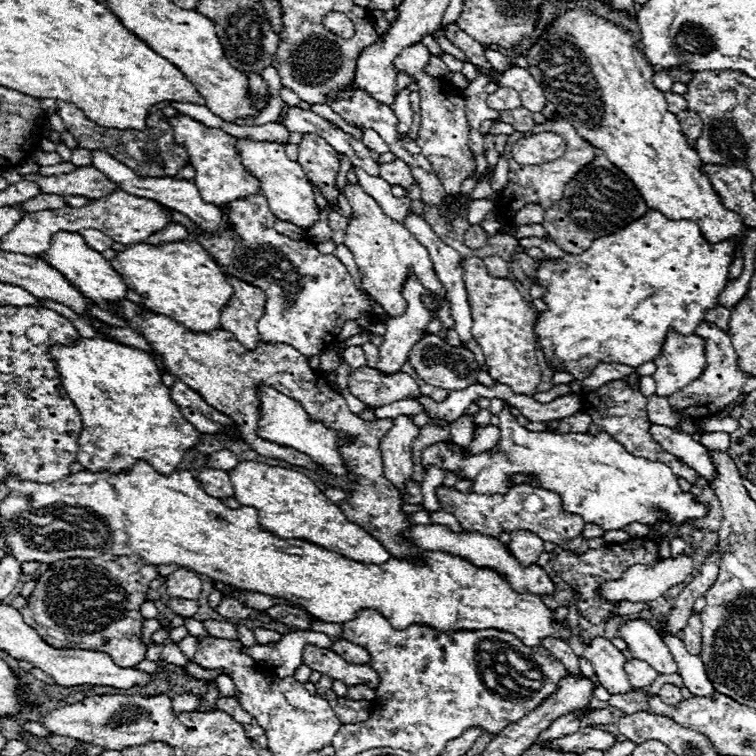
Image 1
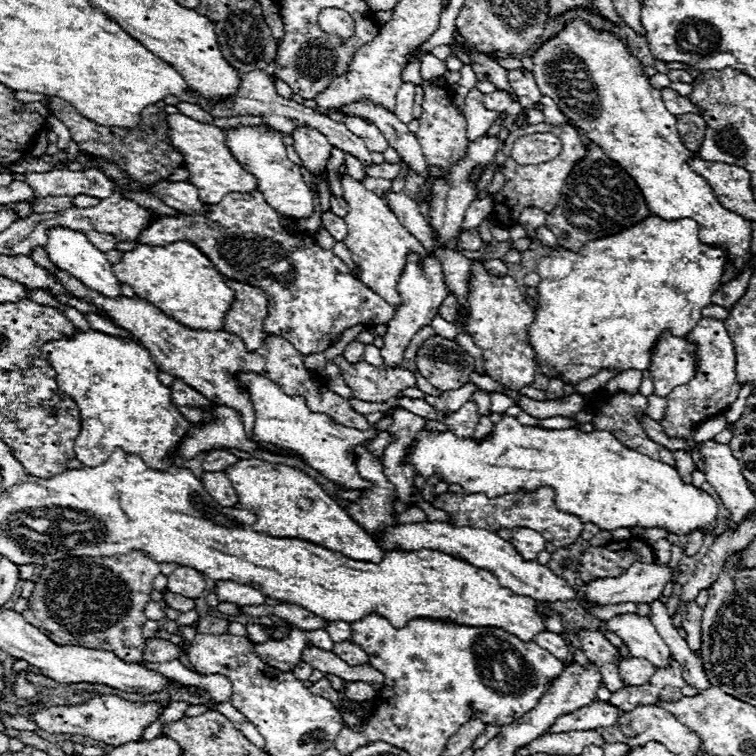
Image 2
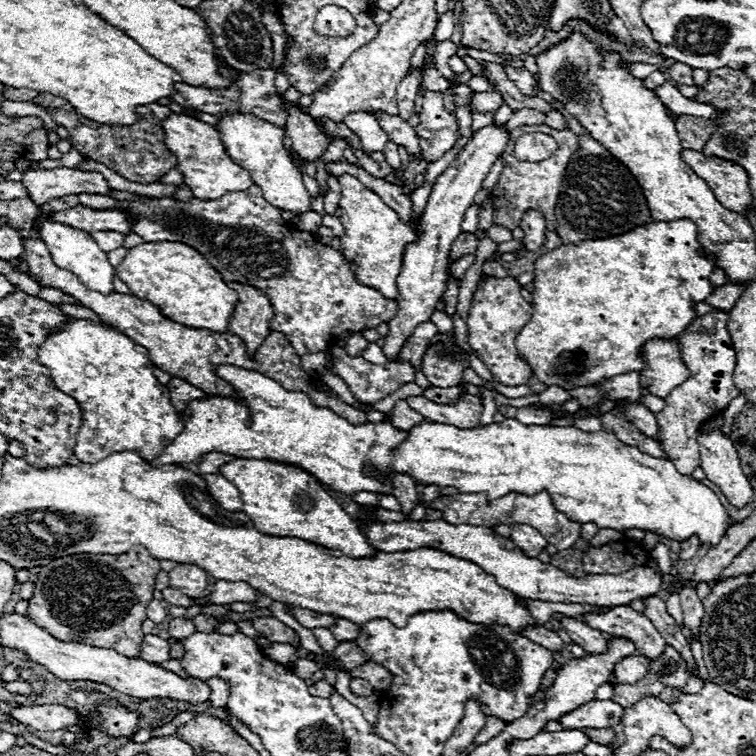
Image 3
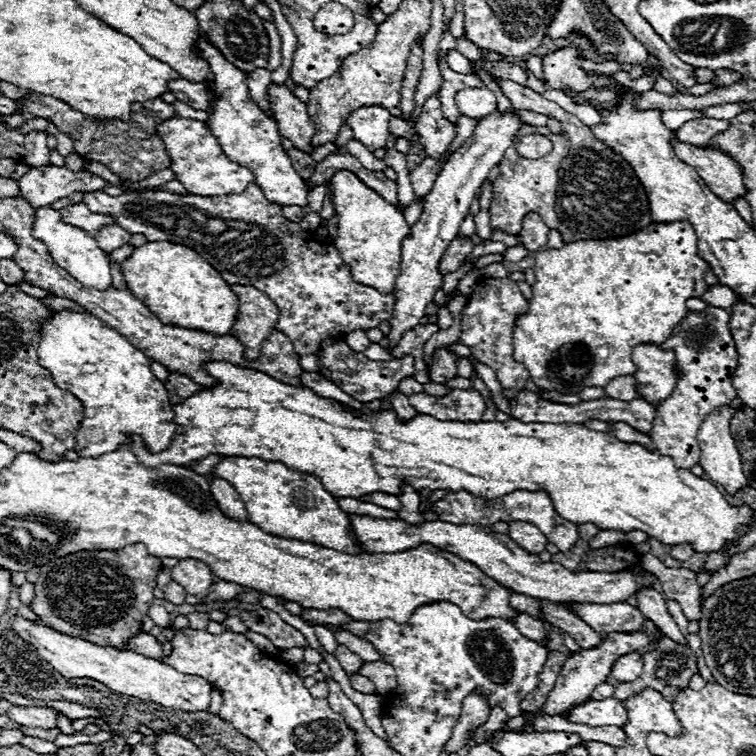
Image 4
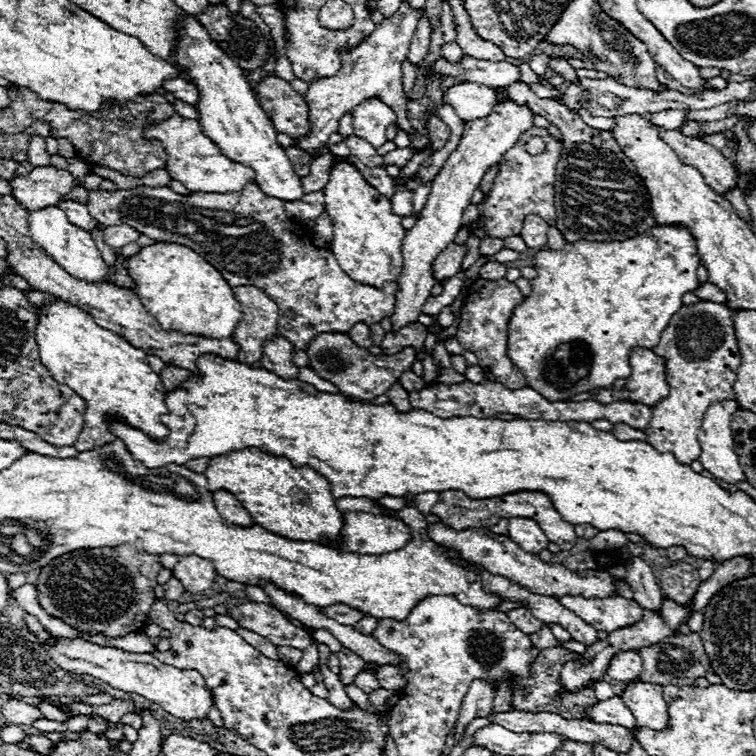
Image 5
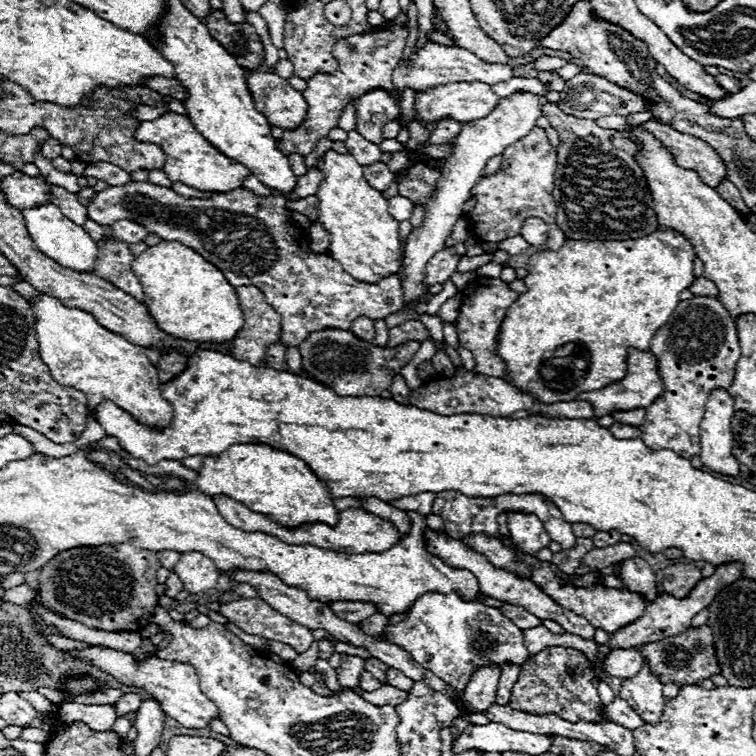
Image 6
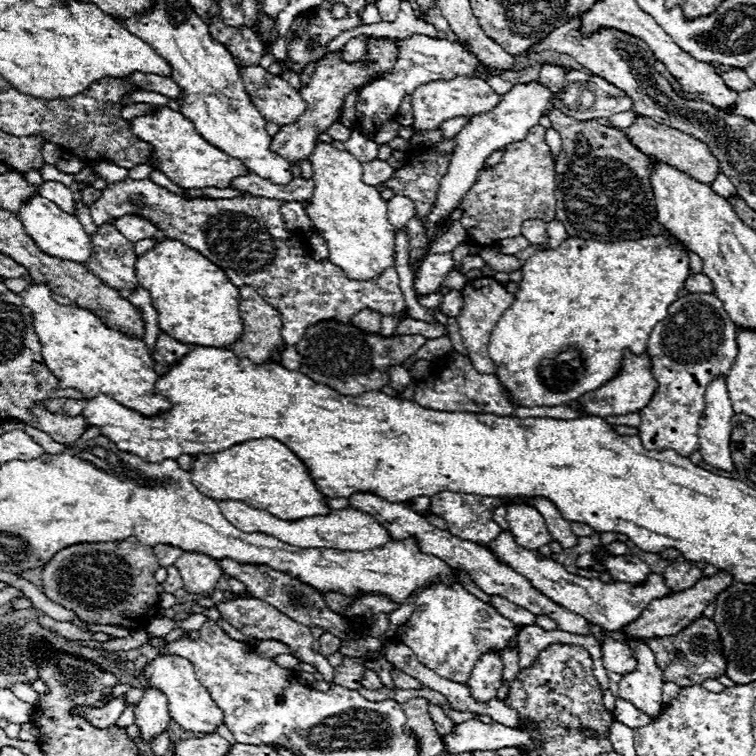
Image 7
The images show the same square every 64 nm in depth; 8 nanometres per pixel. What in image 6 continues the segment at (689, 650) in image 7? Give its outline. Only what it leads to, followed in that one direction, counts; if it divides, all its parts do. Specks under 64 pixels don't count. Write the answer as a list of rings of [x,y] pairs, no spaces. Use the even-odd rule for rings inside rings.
[[[708,624],[698,628],[688,628],[678,636],[670,636],[658,642],[650,642],[642,646],[642,656],[648,658],[650,670],[658,672],[658,678],[662,682],[674,680],[674,684],[698,684],[704,678],[710,678],[714,674],[720,674],[720,664],[714,654],[714,634]]]

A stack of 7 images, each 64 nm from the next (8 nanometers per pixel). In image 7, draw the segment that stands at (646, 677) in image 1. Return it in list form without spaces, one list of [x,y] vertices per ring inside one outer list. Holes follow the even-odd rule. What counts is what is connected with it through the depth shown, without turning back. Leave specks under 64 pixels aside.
[[[602,630],[604,634],[604,642],[600,644],[602,648],[602,662],[604,668],[608,672],[616,672],[616,674],[626,674],[632,672],[636,668],[636,658],[632,654],[632,650],[614,636],[614,632],[610,630]]]

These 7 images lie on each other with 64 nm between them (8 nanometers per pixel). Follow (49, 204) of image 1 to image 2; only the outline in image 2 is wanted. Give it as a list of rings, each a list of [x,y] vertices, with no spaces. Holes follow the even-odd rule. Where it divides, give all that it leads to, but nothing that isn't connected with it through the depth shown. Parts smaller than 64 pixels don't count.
[[[48,196],[42,200],[34,200],[34,212],[44,214],[44,212],[60,212],[66,208],[72,208],[72,198],[70,196]]]

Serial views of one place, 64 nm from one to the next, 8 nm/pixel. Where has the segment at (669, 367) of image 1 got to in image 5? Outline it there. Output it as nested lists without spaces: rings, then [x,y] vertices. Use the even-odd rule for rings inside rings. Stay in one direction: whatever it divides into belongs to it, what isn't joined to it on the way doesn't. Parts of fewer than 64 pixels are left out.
[[[634,348],[630,352],[630,368],[632,374],[626,380],[626,390],[606,388],[600,394],[578,394],[568,401],[596,400],[600,404],[612,404],[618,400],[640,402],[646,406],[654,406],[668,394],[668,382],[664,374],[664,358],[656,356],[652,350]]]

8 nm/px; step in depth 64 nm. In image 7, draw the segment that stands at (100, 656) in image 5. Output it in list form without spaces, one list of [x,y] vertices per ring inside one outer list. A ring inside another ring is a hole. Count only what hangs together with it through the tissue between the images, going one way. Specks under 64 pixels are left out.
[[[160,656],[154,658],[150,662],[150,666],[146,668],[148,674],[148,682],[150,686],[158,688],[160,692],[166,694],[168,698],[168,708],[170,708],[170,716],[172,720],[176,720],[184,730],[190,732],[202,732],[202,734],[212,734],[220,724],[224,724],[224,714],[218,708],[218,704],[212,700],[210,692],[196,680],[194,674],[194,666],[190,660],[182,658],[182,656]]]

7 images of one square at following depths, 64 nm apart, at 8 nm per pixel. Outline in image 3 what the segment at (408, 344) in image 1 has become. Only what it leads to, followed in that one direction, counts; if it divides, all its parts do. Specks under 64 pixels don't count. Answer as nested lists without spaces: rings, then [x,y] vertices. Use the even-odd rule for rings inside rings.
[[[506,124],[496,126],[484,126],[480,128],[472,140],[462,148],[462,152],[456,156],[456,160],[436,178],[432,192],[428,196],[428,204],[420,216],[418,222],[418,240],[414,244],[406,244],[404,248],[404,260],[402,260],[402,272],[396,278],[398,286],[398,312],[388,322],[388,336],[384,338],[382,352],[390,360],[396,360],[400,348],[404,346],[406,338],[414,328],[422,322],[428,322],[430,316],[436,310],[438,298],[446,290],[446,278],[448,278],[448,252],[450,244],[462,234],[460,224],[464,220],[464,212],[474,204],[474,196],[482,190],[482,182],[490,170],[490,166],[502,156],[504,148],[508,146],[510,132]]]

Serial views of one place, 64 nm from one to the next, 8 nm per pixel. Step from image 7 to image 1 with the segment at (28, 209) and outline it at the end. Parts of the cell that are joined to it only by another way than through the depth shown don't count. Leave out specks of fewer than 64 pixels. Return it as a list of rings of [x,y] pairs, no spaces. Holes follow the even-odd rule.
[[[56,232],[50,240],[50,248],[44,252],[44,258],[50,266],[54,266],[58,272],[62,272],[86,298],[90,298],[100,308],[116,312],[112,306],[108,306],[110,300],[122,300],[126,298],[126,284],[118,276],[118,272],[110,266],[110,262],[90,248],[86,240],[78,232]]]

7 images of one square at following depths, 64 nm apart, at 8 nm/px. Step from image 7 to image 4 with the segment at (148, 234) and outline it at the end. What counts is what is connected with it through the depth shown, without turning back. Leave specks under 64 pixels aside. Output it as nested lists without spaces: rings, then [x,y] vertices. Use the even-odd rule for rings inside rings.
[[[108,226],[108,228],[102,228],[94,234],[94,238],[98,240],[98,246],[104,250],[104,252],[112,252],[124,244],[128,244],[132,232],[120,228],[120,226]]]

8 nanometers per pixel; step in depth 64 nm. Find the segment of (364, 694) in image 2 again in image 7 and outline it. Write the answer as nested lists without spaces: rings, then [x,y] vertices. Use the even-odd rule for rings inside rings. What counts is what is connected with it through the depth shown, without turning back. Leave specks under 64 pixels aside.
[[[364,670],[362,686],[364,686],[364,688],[370,688],[370,690],[380,690],[384,684],[382,684],[380,676],[378,676],[374,670]]]

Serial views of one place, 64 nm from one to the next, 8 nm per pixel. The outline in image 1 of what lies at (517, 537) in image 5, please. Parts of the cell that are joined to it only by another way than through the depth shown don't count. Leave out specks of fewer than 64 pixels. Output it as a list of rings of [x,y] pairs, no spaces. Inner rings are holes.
[[[514,530],[508,548],[522,564],[536,564],[536,558],[544,552],[544,540],[530,530]]]

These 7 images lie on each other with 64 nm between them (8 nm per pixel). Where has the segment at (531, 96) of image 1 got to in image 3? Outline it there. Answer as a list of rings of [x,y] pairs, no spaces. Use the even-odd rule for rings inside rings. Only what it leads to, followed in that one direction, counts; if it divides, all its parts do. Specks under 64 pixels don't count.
[[[504,66],[506,74],[510,80],[514,80],[514,84],[518,84],[518,88],[522,88],[522,92],[526,94],[536,94],[534,92],[534,76],[526,70],[526,68],[512,68],[512,66]]]

